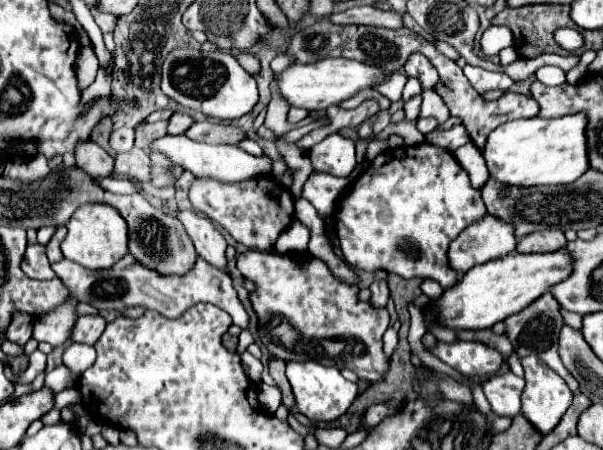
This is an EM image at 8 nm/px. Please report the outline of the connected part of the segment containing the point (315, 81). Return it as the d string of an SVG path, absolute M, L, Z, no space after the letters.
M321 59L309 65L293 63L285 71L275 75L277 89L289 107L303 107L307 111L323 111L329 105L337 105L343 99L355 95L359 89L369 89L375 83L381 83L389 73L377 71L377 67L361 65L351 59Z

